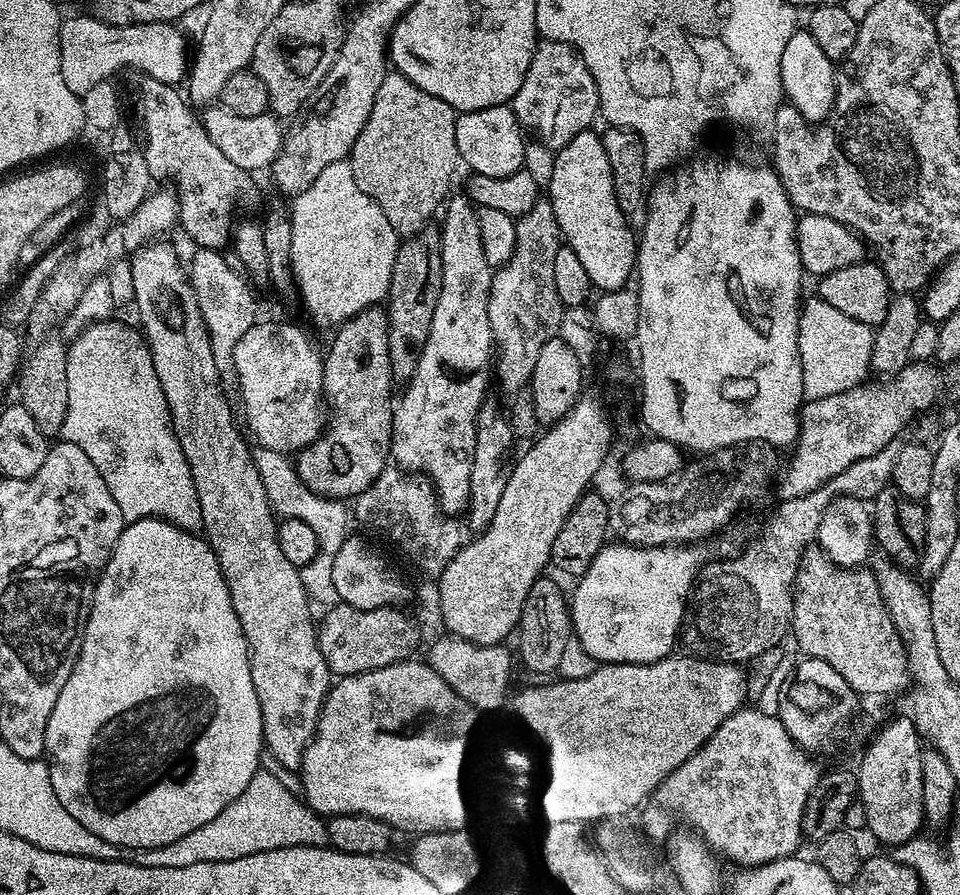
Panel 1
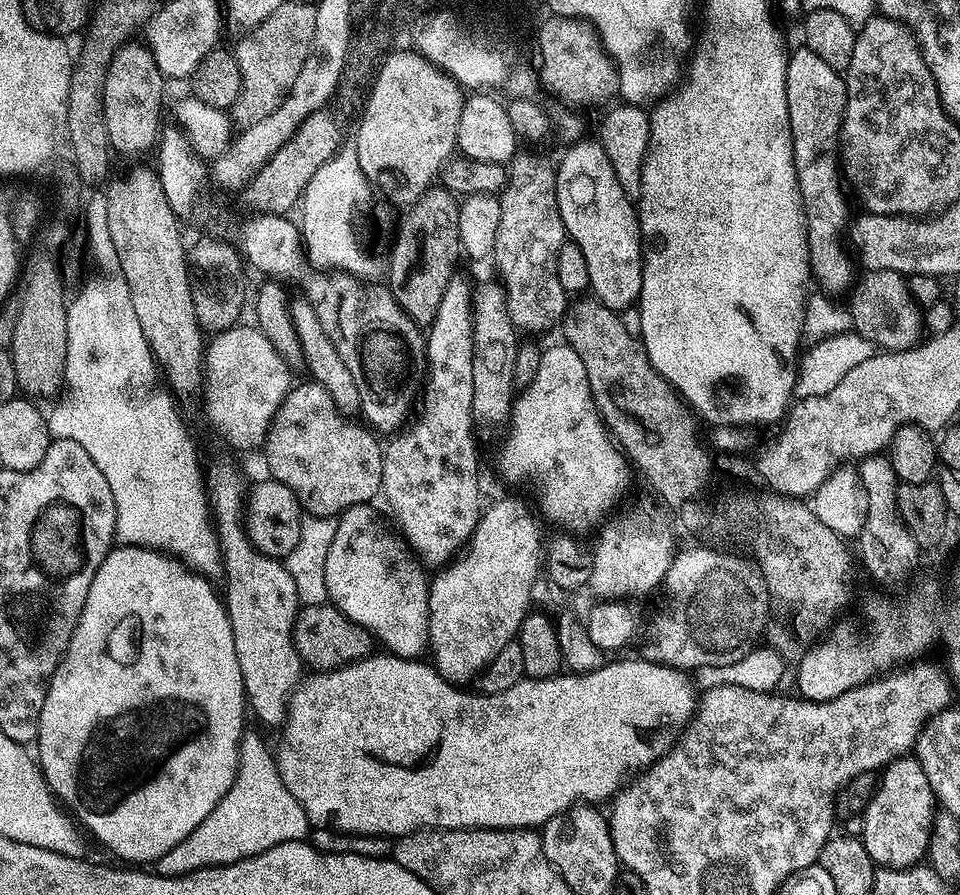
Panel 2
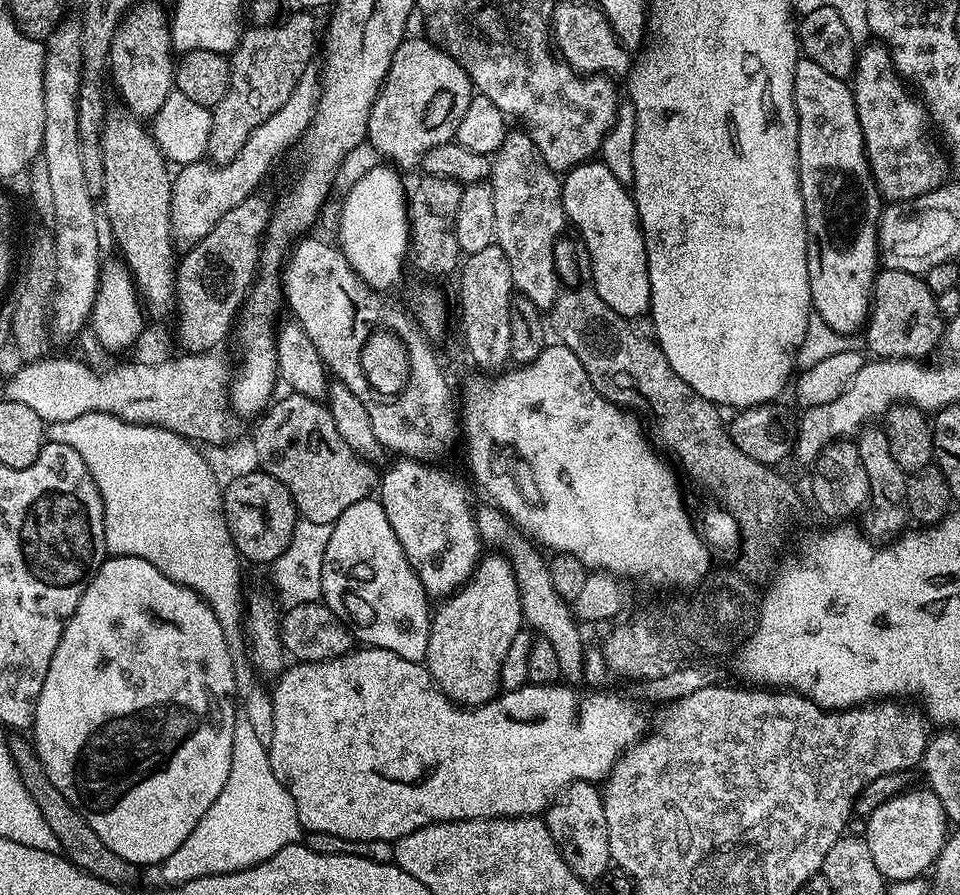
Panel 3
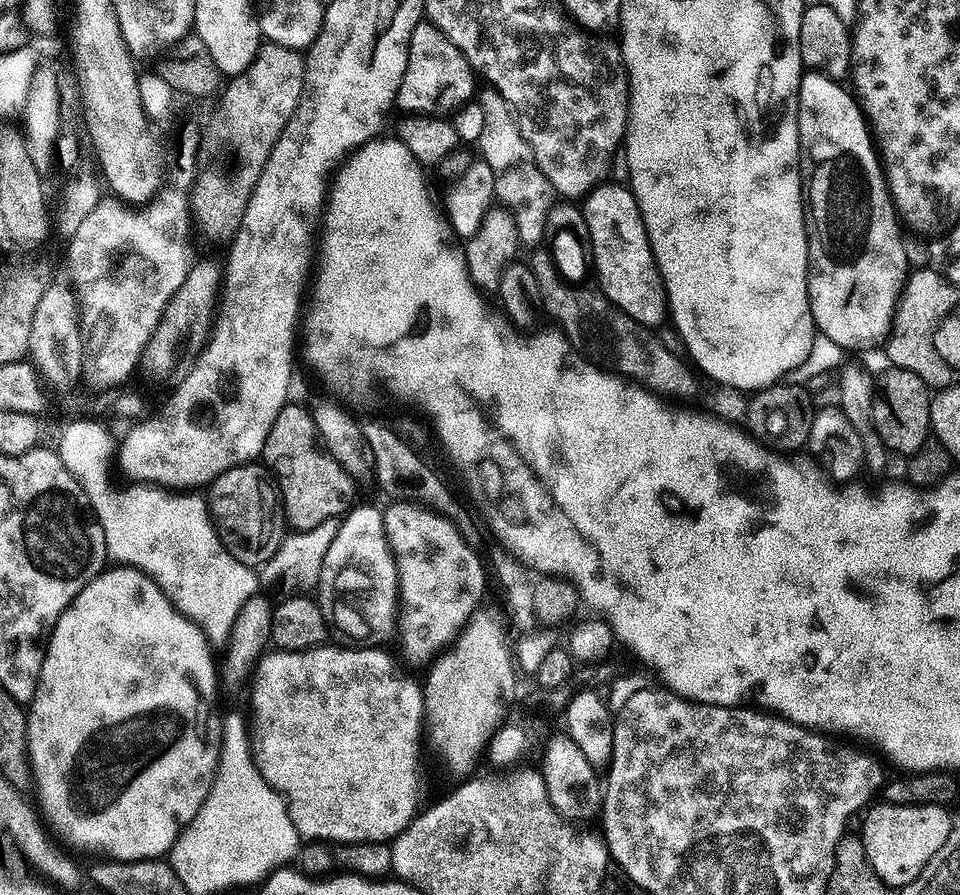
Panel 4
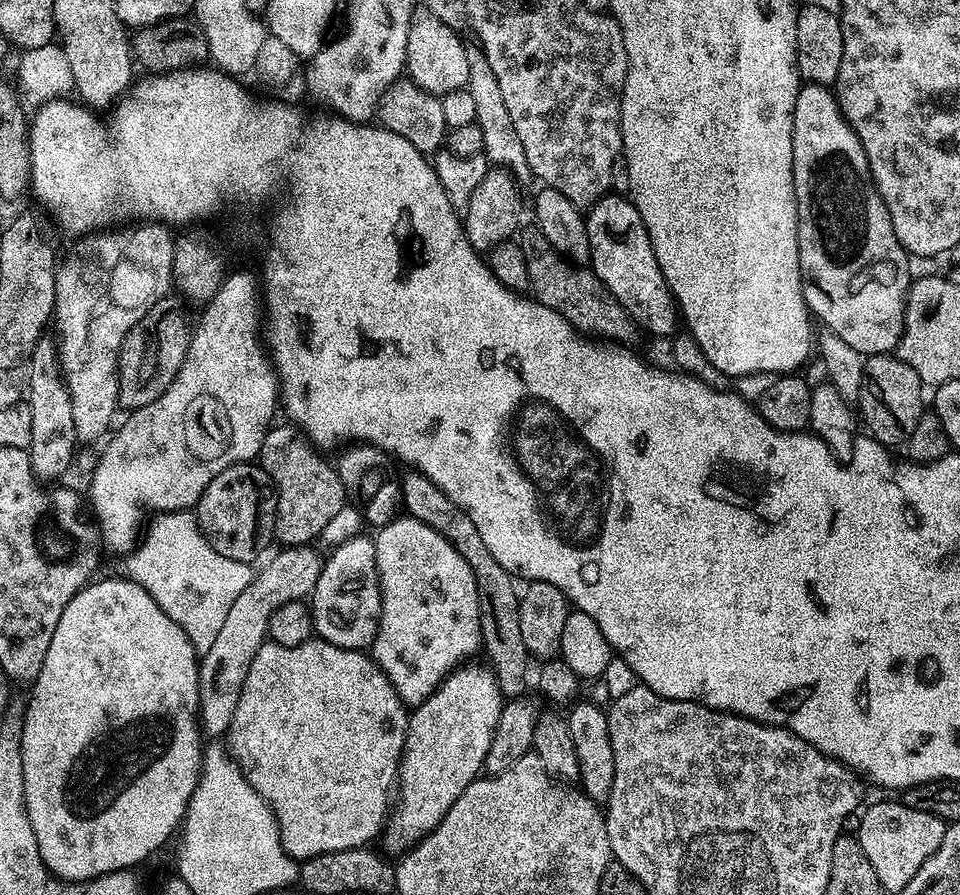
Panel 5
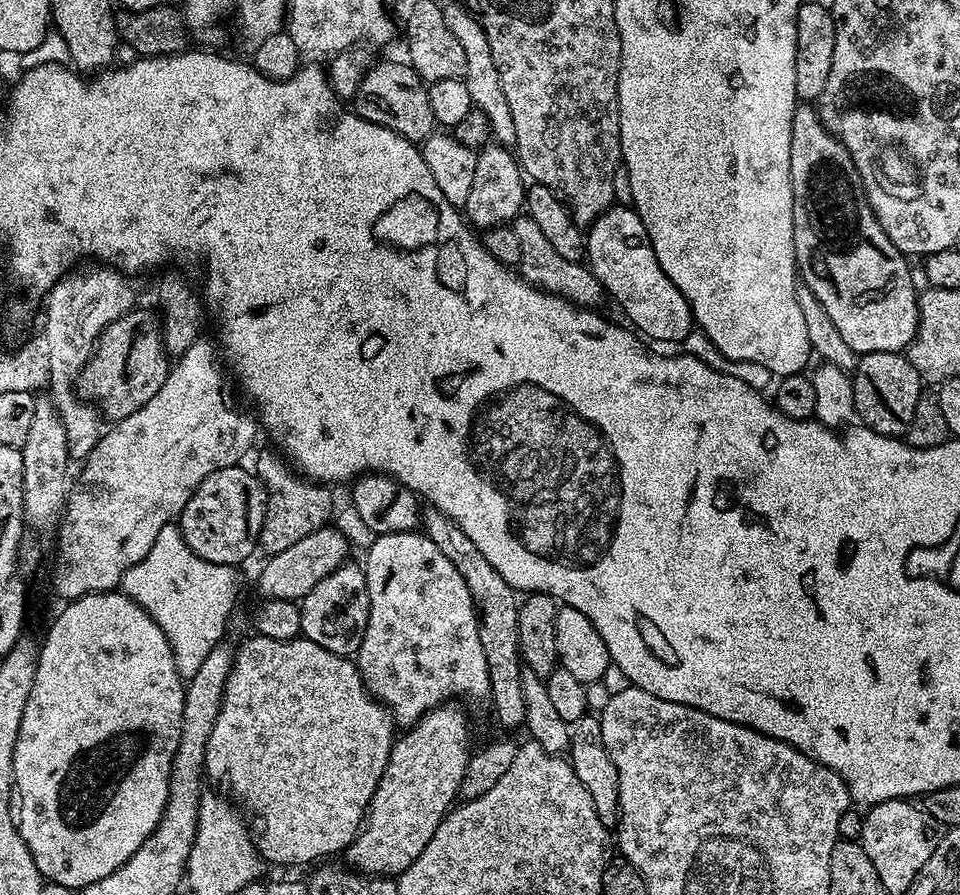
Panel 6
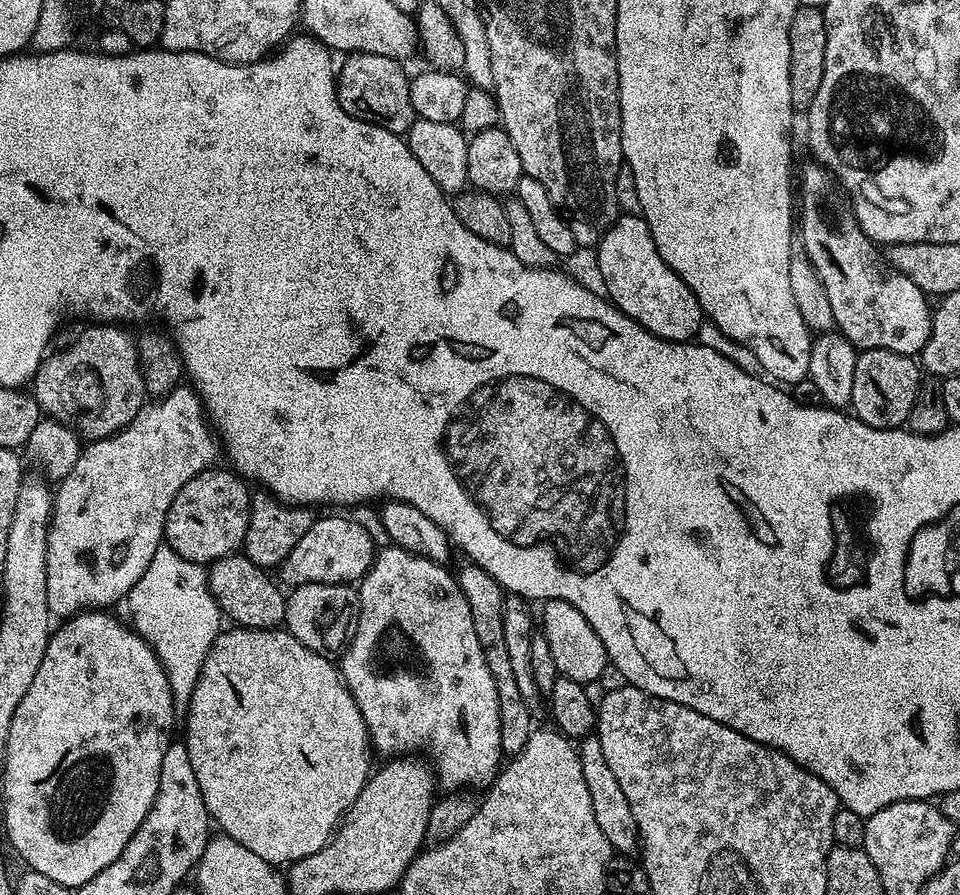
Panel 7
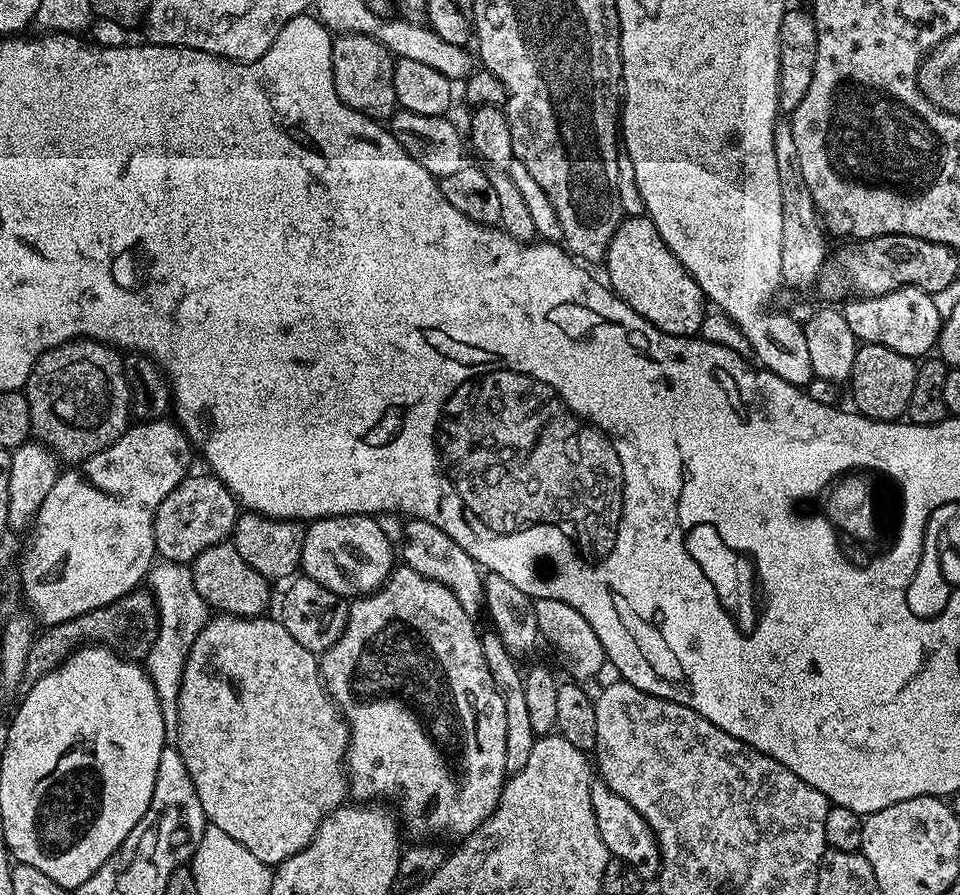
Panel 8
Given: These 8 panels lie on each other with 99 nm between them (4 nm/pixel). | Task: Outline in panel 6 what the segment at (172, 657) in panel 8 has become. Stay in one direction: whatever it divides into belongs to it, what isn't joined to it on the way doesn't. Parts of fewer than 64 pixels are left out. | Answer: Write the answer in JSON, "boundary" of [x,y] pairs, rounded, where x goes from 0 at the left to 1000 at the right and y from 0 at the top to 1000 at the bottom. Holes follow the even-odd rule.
{"boundary":[[[182,584],[171,585],[165,592],[156,619],[129,642],[127,660],[136,670],[143,670],[173,708],[188,756],[199,761],[219,731],[217,720],[213,720],[213,626],[194,610]]]}

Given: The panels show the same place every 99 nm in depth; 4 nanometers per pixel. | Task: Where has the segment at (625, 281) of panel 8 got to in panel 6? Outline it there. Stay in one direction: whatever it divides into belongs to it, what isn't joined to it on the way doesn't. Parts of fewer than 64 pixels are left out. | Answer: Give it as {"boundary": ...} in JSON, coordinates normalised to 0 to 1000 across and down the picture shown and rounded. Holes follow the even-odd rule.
{"boundary":[[[639,230],[626,239],[610,259],[610,295],[623,311],[634,332],[642,334],[642,340],[654,352],[653,361],[664,372],[679,380],[713,380],[723,371],[721,347],[716,333],[694,311],[694,302],[685,297],[685,288],[681,284],[681,275],[677,275],[677,266],[673,261],[673,253],[669,253],[669,244],[657,230]]]}

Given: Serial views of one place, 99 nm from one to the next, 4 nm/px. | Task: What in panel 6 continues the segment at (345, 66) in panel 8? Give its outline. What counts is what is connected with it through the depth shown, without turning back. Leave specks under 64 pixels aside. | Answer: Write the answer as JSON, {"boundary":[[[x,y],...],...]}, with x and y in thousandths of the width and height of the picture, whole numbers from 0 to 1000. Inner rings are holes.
{"boundary":[[[400,67],[397,72],[389,70],[379,82],[369,115],[369,124],[377,133],[410,145],[410,150],[430,159],[440,159],[455,142],[452,125],[448,123],[443,91],[424,69],[411,72],[408,67]]]}

